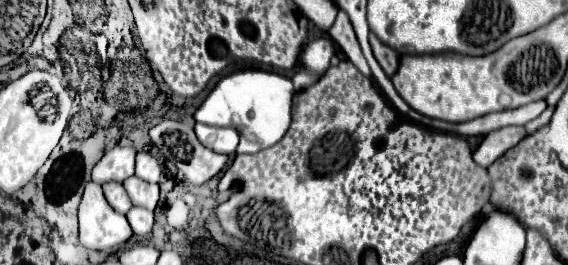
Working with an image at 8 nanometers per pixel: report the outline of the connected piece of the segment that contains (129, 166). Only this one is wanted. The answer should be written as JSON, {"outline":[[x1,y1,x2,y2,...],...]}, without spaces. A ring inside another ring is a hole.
{"outline":[[114,147,104,153,104,157,94,165,92,181,108,183,108,181,124,181,134,175,134,147]]}

